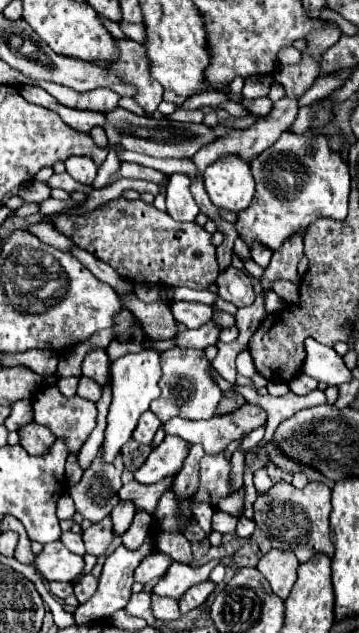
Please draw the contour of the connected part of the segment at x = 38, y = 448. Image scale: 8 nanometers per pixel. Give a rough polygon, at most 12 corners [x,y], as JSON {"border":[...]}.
{"border":[[31,421],[19,429],[21,447],[41,455],[55,443],[47,427]]}

